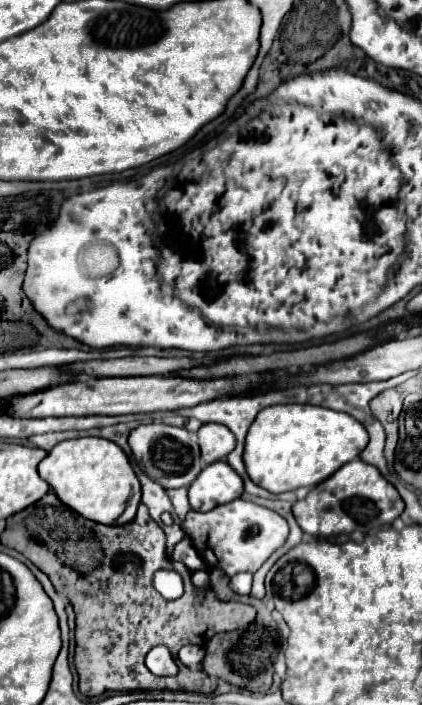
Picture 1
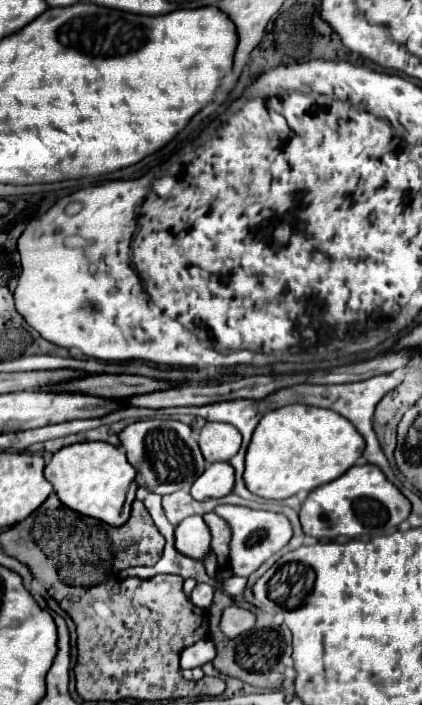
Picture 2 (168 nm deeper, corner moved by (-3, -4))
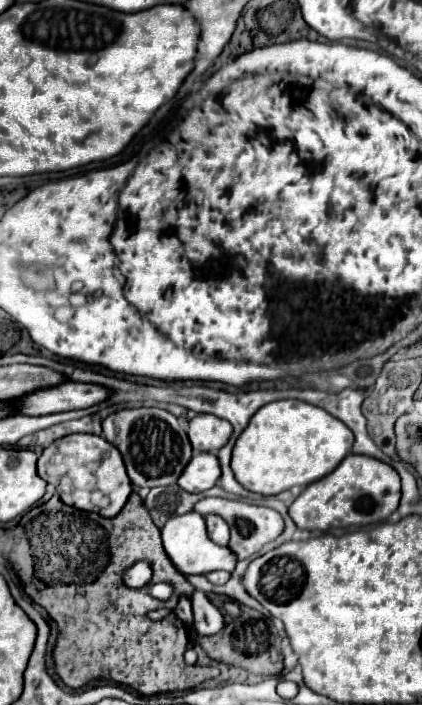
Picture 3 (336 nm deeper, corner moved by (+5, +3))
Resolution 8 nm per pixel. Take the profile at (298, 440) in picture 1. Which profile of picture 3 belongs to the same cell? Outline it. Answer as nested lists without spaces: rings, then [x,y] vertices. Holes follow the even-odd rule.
[[[296,399],[272,401],[258,409],[238,437],[232,453],[232,471],[248,491],[278,495],[294,485],[304,487],[332,473],[352,453],[352,445],[352,431],[322,407]]]

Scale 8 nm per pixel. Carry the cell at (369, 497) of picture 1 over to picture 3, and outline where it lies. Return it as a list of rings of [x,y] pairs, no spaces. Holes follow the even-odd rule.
[[[348,455],[330,475],[310,483],[290,505],[290,517],[300,529],[328,531],[346,527],[372,527],[384,523],[400,503],[400,477],[388,465],[368,455]]]

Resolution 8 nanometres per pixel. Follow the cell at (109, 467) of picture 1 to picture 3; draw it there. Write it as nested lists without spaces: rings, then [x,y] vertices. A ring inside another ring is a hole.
[[[66,435],[46,447],[38,459],[38,475],[56,487],[62,503],[104,517],[116,517],[124,507],[132,485],[122,465],[122,455],[100,435]]]

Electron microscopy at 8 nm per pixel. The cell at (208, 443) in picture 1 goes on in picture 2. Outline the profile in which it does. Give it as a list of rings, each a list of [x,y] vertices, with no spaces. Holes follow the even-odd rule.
[[[206,422],[200,432],[200,450],[208,464],[212,462],[228,462],[240,448],[242,436],[232,424],[222,422]]]

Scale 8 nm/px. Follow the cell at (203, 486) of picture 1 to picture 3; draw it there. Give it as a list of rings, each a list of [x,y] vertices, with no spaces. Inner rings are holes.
[[[198,453],[192,457],[190,465],[184,469],[178,485],[188,493],[198,493],[214,487],[220,479],[220,463],[212,453]]]

